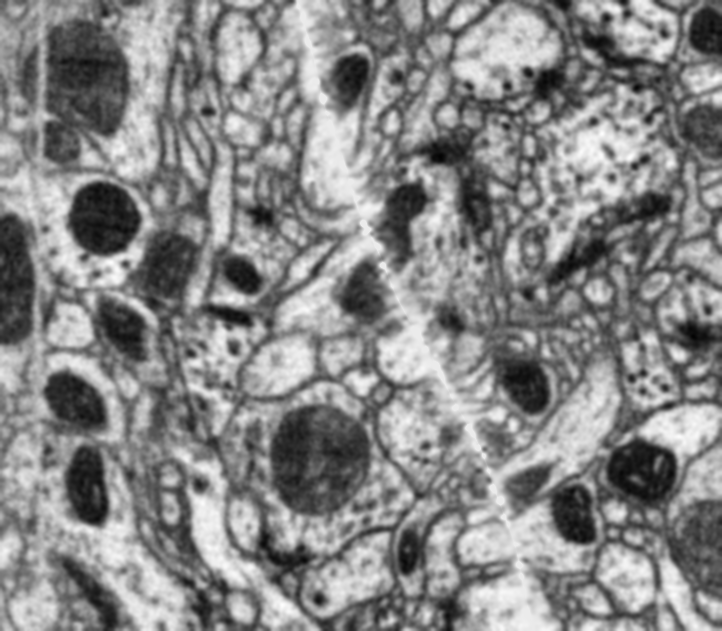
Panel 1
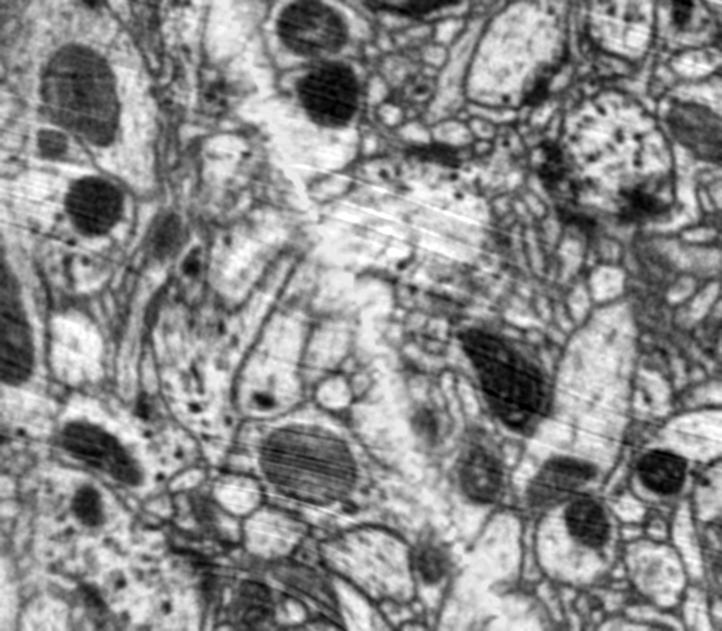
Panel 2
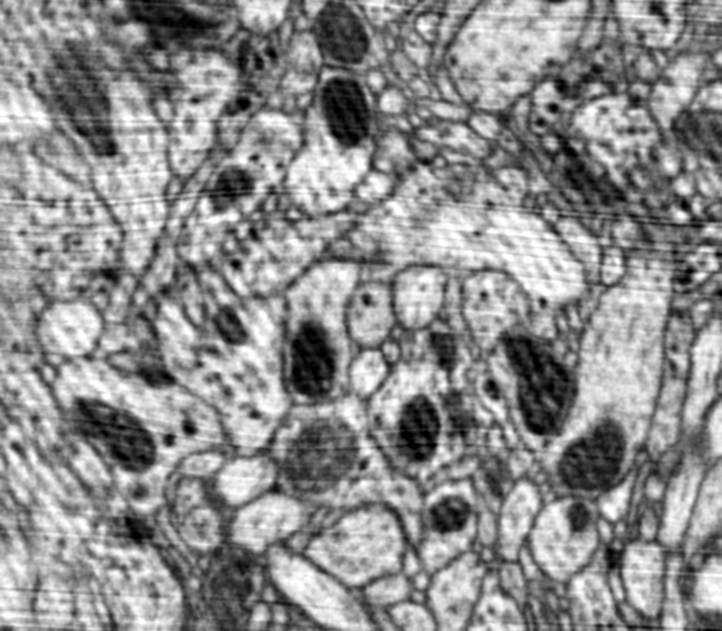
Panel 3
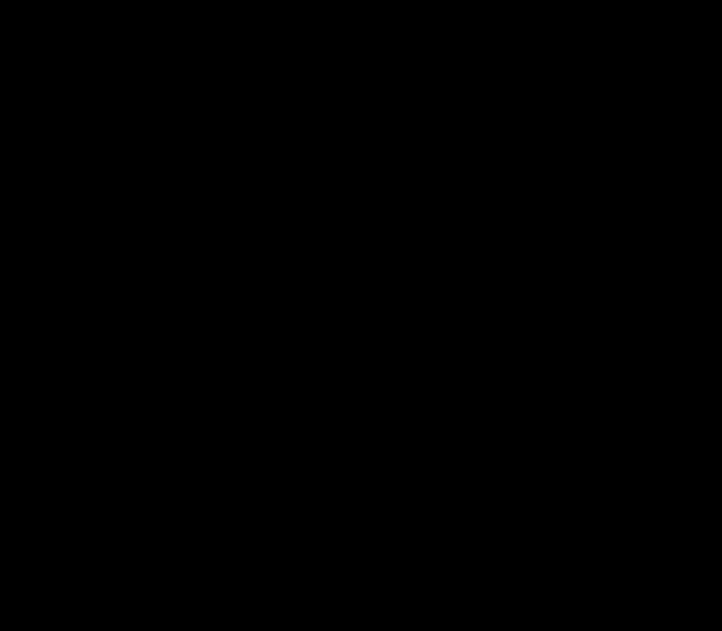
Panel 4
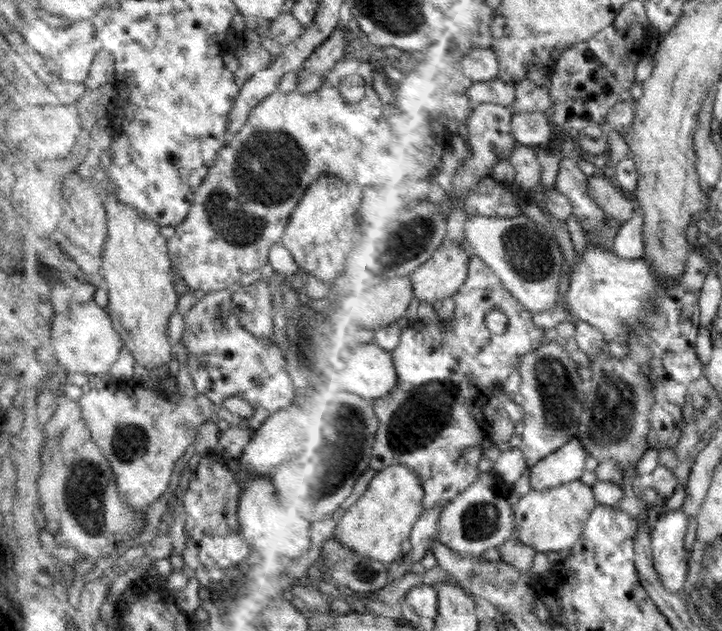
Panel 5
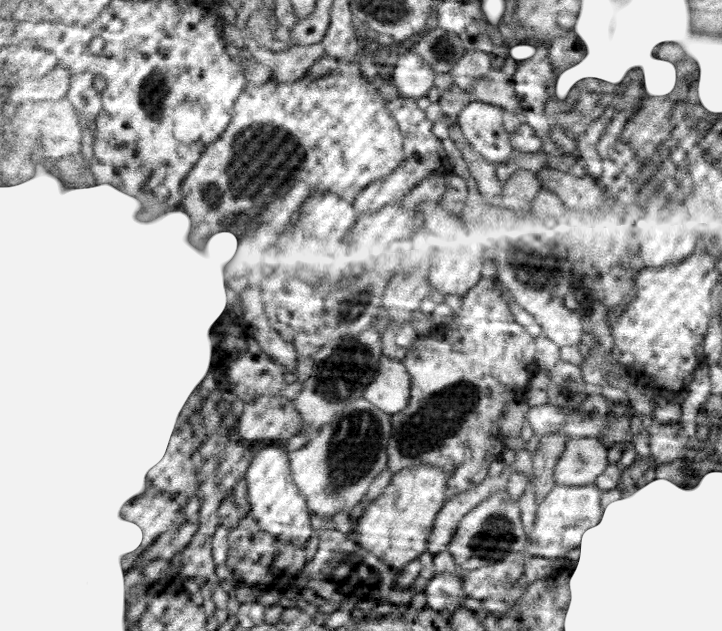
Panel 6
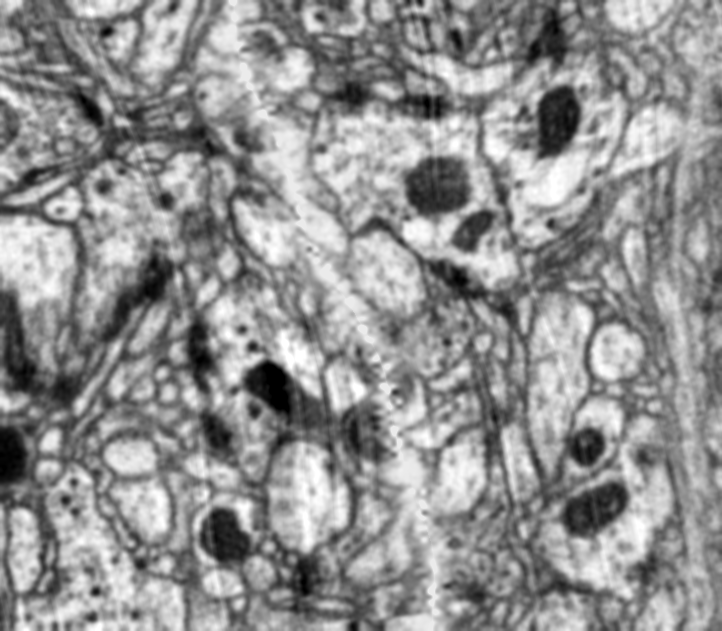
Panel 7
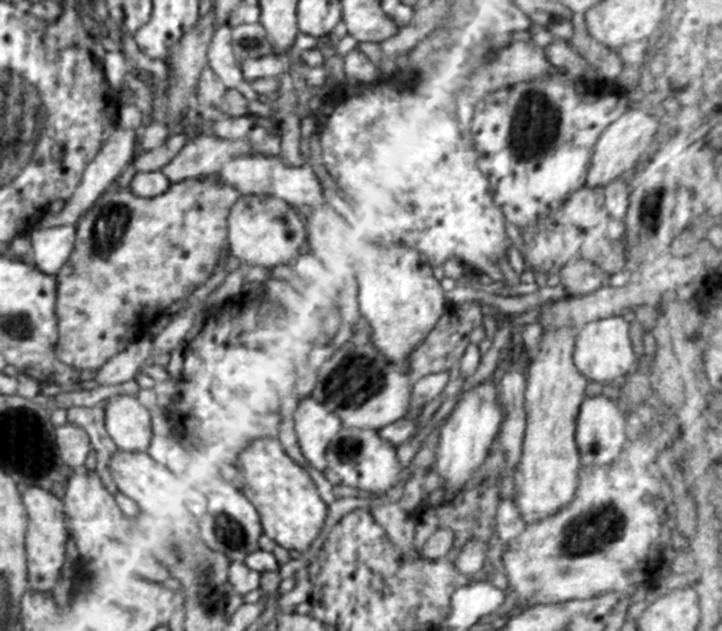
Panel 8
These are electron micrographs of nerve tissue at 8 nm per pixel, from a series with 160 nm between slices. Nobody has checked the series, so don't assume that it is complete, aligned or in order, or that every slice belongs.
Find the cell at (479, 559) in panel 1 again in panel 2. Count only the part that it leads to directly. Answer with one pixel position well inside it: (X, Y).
(498, 555)

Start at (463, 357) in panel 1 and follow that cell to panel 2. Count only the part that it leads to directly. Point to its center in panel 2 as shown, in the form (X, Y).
(514, 385)

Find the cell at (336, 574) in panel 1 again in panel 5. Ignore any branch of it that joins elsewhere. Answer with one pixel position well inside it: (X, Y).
(377, 526)

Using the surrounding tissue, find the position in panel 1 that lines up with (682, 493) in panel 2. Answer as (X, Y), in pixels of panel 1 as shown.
(667, 487)

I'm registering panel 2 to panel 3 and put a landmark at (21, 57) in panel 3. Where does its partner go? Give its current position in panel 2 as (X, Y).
(33, 77)

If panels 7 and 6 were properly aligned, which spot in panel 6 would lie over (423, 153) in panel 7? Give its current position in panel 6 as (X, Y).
(290, 129)

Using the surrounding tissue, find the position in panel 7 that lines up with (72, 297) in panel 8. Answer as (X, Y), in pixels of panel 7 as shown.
(76, 255)

